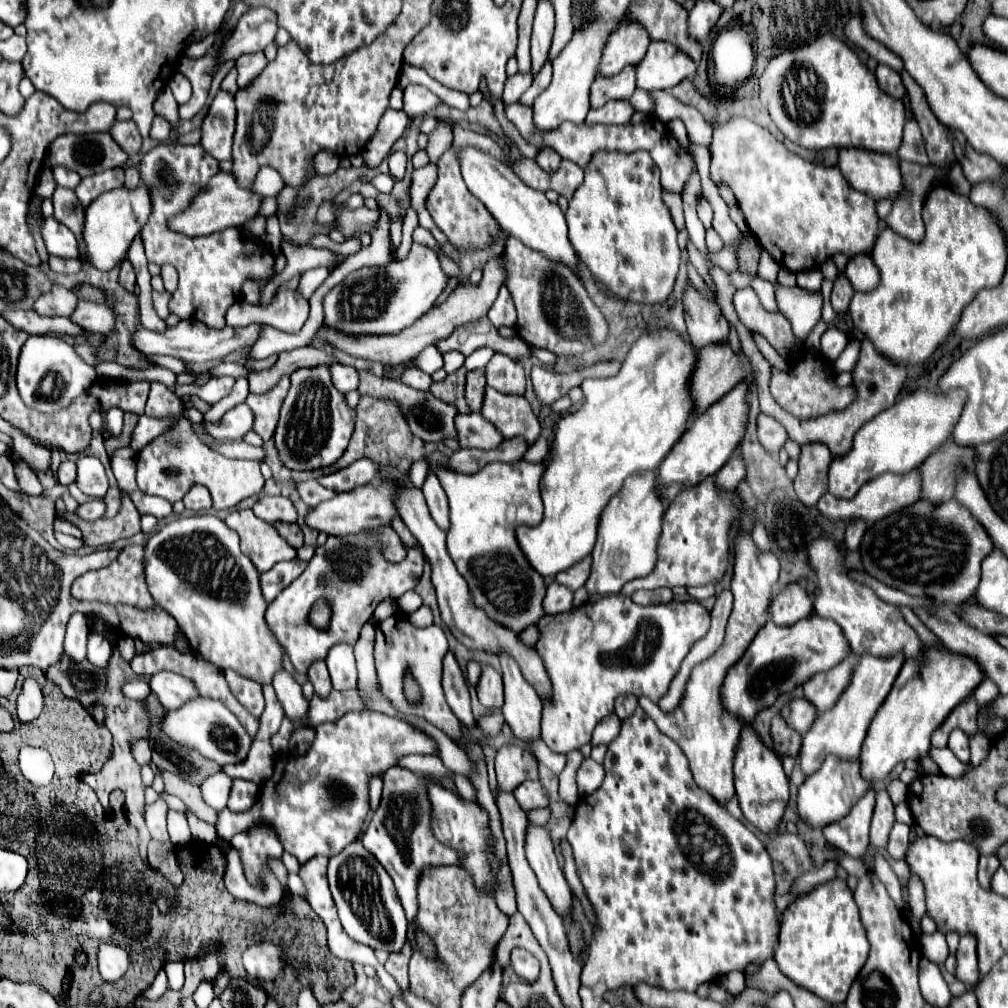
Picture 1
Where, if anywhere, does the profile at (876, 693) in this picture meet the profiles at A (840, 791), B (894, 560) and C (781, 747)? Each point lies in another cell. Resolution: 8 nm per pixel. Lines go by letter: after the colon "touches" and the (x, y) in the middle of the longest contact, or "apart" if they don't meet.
A: touches (826, 758)
B: apart
C: touches (801, 745)

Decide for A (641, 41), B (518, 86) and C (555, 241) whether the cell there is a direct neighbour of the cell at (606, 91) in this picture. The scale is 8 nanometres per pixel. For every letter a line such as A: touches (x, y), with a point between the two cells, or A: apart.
A: touches (617, 73)
B: apart
C: apart

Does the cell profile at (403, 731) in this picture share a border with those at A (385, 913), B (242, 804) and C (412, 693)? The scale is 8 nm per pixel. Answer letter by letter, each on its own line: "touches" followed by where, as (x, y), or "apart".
A: touches (344, 848)
B: touches (249, 807)
C: apart

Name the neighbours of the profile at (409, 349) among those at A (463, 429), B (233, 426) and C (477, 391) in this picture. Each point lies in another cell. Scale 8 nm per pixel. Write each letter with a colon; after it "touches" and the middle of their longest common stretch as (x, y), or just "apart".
A: apart
B: apart
C: apart

